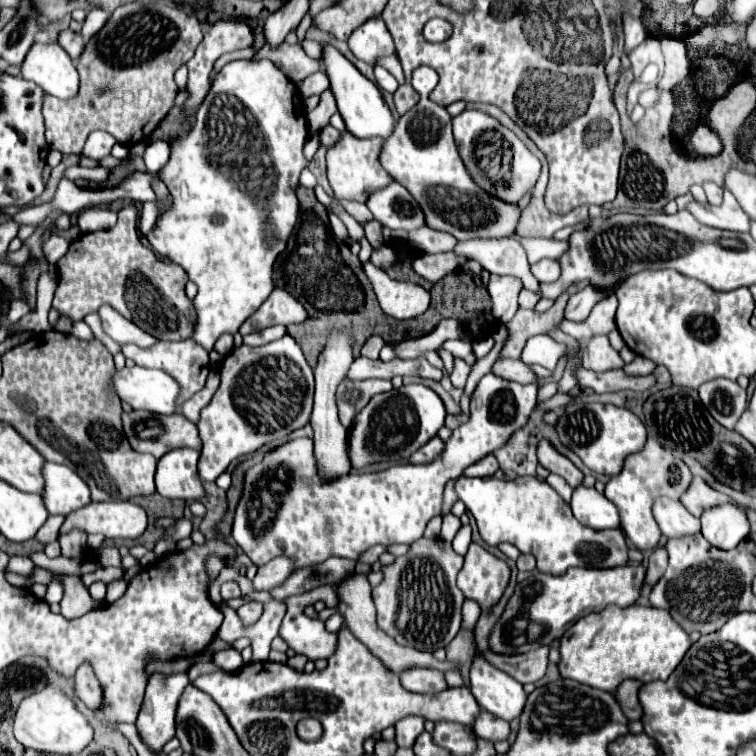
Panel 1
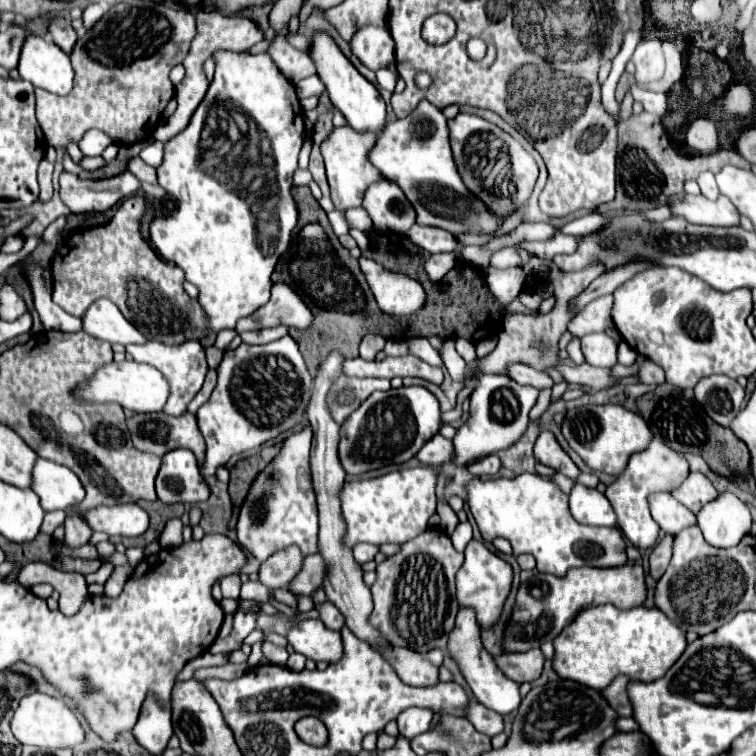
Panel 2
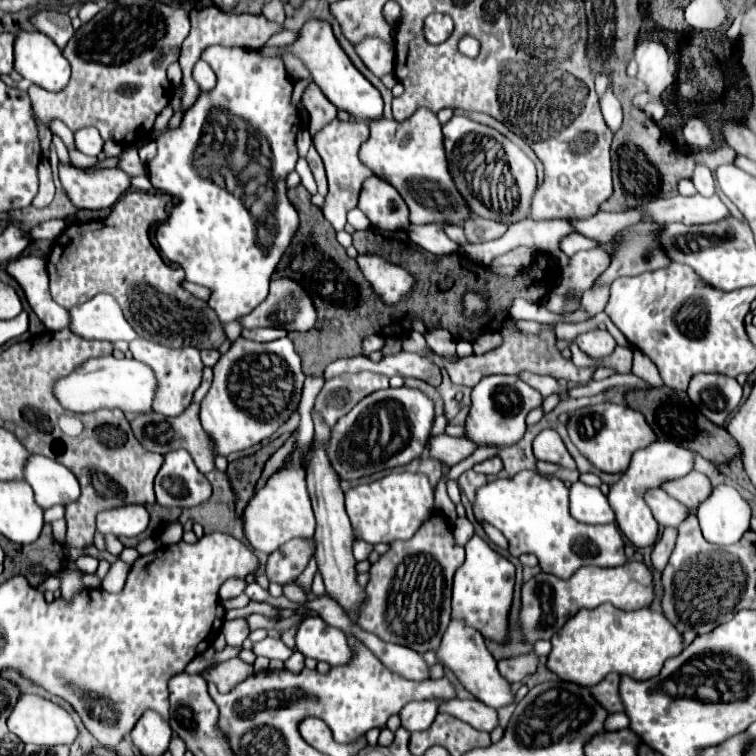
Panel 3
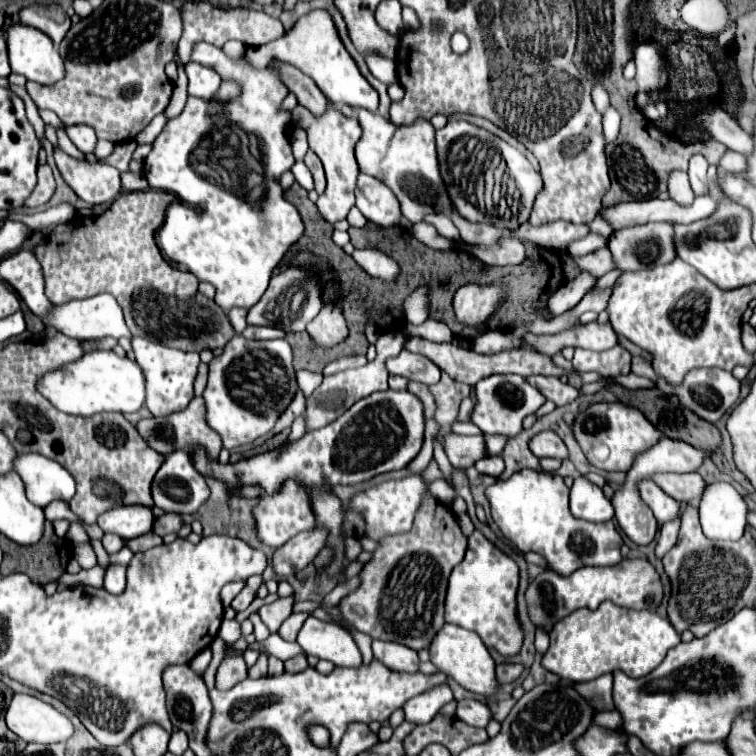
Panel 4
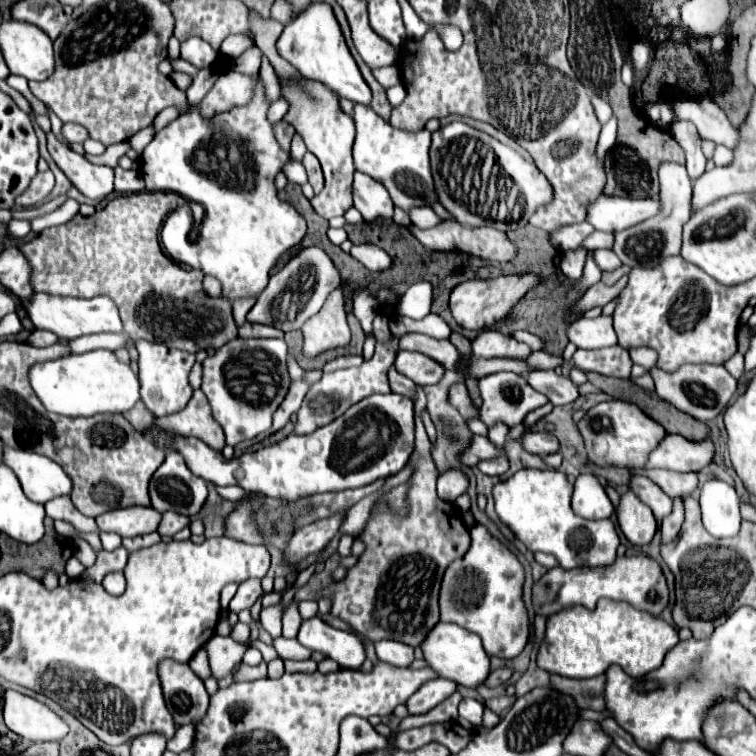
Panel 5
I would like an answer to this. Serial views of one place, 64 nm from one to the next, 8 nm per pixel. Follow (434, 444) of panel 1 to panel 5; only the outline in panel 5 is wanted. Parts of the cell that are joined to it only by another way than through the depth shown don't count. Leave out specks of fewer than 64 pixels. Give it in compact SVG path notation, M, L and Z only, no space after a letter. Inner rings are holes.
M474 436L472 446L462 454L462 462L476 468L480 460L490 460L498 456L504 456L504 448L498 448L496 444L492 444L488 436Z

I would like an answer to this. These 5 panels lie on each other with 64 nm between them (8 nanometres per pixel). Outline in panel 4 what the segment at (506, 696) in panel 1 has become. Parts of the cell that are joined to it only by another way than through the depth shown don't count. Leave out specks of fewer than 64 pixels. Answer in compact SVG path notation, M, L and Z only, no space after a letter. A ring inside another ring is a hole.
M444 624L444 628L440 628L440 632L436 634L436 640L432 640L432 648L428 648L430 652L430 662L444 672L446 676L454 678L462 688L476 692L480 696L490 696L496 692L496 674L494 674L494 660L488 652L488 648L482 644L480 636L476 636L476 632L460 628L456 624Z

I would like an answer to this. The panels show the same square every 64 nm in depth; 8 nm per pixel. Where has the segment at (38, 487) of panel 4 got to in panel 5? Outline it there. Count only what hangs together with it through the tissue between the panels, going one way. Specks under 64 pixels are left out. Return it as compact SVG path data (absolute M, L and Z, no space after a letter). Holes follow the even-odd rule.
M4 448L4 464L14 470L24 494L32 502L44 504L54 496L70 494L72 490L72 482L66 472L46 456Z

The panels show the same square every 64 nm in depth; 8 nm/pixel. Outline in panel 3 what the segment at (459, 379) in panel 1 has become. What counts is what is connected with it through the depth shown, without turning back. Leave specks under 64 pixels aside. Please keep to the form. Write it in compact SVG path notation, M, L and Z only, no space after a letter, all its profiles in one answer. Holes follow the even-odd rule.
M430 328L424 332L424 338L428 342L428 346L442 356L454 356L456 354L456 340L452 338L452 334L444 328Z

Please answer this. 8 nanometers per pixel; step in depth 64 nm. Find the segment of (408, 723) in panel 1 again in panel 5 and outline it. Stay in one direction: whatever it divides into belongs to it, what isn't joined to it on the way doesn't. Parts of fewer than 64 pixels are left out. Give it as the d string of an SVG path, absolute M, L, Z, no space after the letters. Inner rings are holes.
M444 678L428 680L408 698L406 706L410 714L424 714L432 710L436 704L440 704L442 700L446 700L454 690L456 690L456 682L452 680L444 680Z

